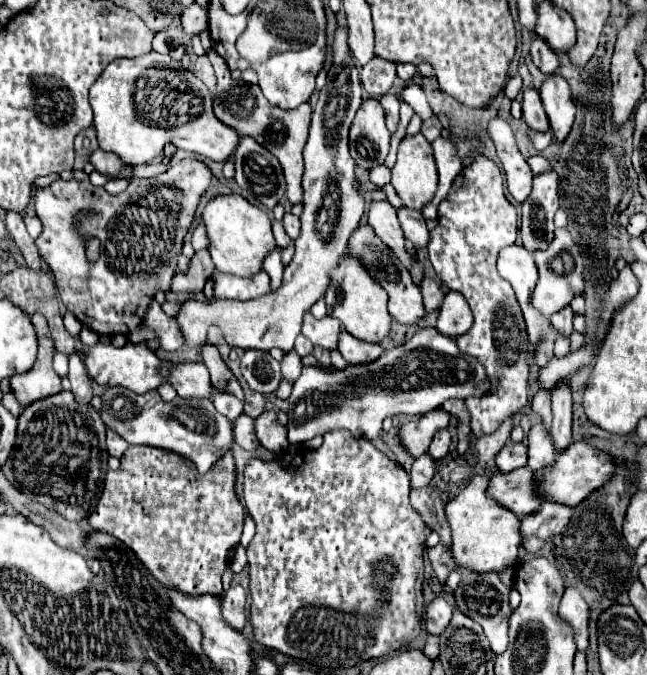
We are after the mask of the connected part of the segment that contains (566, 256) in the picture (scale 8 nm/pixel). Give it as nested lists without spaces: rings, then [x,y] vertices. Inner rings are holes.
[[[556,229],[554,241],[548,245],[546,251],[536,251],[534,259],[536,259],[536,265],[540,271],[540,279],[532,293],[532,305],[544,317],[552,317],[560,309],[564,309],[564,305],[570,305],[570,301],[576,295],[584,293],[584,261],[580,255],[580,247],[572,239],[568,229]]]

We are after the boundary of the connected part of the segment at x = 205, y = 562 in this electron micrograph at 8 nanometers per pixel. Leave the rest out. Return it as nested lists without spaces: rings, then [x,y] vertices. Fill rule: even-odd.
[[[130,445],[120,457],[120,469],[108,471],[104,479],[102,499],[86,519],[94,531],[110,533],[128,547],[132,547],[138,559],[164,587],[174,587],[176,591],[192,597],[206,593],[220,595],[222,573],[228,567],[232,549],[240,543],[244,527],[244,507],[236,497],[234,483],[236,467],[232,453],[228,453],[220,463],[216,463],[206,475],[198,475],[192,463],[172,451]]]

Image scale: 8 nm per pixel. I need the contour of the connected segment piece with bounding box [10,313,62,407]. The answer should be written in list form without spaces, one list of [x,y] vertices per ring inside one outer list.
[[[32,315],[32,323],[38,333],[38,357],[34,367],[24,375],[14,375],[12,381],[12,393],[16,395],[18,403],[22,407],[32,405],[32,401],[56,395],[62,391],[60,377],[52,369],[52,357],[54,357],[54,341],[48,333],[48,323],[42,315]]]

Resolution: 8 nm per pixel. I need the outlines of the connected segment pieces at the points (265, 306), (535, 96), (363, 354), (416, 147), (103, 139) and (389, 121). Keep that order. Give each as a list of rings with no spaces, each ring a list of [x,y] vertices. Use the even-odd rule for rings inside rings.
[[[338,27],[336,31],[336,39],[334,39],[334,65],[328,71],[328,81],[326,87],[320,91],[316,109],[312,113],[312,125],[310,125],[310,137],[308,143],[304,147],[304,177],[302,177],[302,185],[304,185],[304,211],[300,215],[300,235],[294,241],[296,245],[296,255],[292,259],[292,263],[284,269],[284,279],[282,285],[278,287],[276,293],[268,293],[264,297],[252,299],[252,301],[212,301],[212,303],[202,303],[202,301],[186,301],[182,305],[182,311],[176,315],[182,333],[186,337],[186,345],[188,347],[200,347],[206,343],[206,333],[210,325],[216,325],[222,329],[222,333],[226,342],[240,351],[246,349],[260,349],[260,351],[270,351],[274,347],[280,347],[284,353],[288,353],[294,347],[294,339],[300,333],[300,325],[302,325],[302,317],[304,313],[324,295],[324,291],[330,285],[330,277],[328,273],[332,269],[336,269],[338,259],[342,253],[346,253],[348,247],[348,239],[354,233],[354,229],[360,225],[362,215],[364,215],[364,199],[362,195],[354,189],[354,159],[348,153],[348,129],[350,123],[354,119],[354,113],[358,111],[360,103],[362,103],[362,85],[360,85],[360,73],[356,69],[354,57],[350,57],[350,49],[348,49],[348,33],[346,27]],[[330,183],[336,183],[338,187],[338,199],[336,203],[328,209],[324,207],[324,199],[328,197],[328,187]]]
[[[534,87],[524,89],[524,101],[522,101],[522,111],[524,111],[524,121],[530,129],[536,131],[550,131],[548,117],[544,113],[540,93]]]
[[[342,331],[340,333],[340,349],[342,357],[346,359],[346,363],[354,363],[354,365],[364,365],[368,361],[376,361],[376,357],[384,355],[384,347],[376,345],[376,343],[366,343],[360,341],[356,337],[352,337],[350,333]]]
[[[422,133],[406,135],[398,147],[398,161],[392,169],[392,185],[406,207],[420,211],[438,185],[432,147]]]
[[[148,53],[136,59],[116,59],[112,61],[102,75],[96,79],[96,83],[90,89],[90,105],[94,109],[94,129],[96,129],[96,139],[102,151],[116,153],[124,165],[142,165],[142,163],[152,163],[154,157],[158,157],[164,149],[166,143],[174,143],[178,149],[190,151],[204,155],[212,161],[228,161],[236,145],[240,143],[240,135],[220,123],[212,111],[212,95],[208,93],[204,83],[196,83],[188,71],[178,71],[176,65],[170,57],[160,55],[160,53]]]
[[[386,93],[380,97],[380,103],[386,111],[386,127],[390,133],[394,133],[394,129],[398,127],[398,107],[400,107],[400,101],[396,95],[392,93]]]

